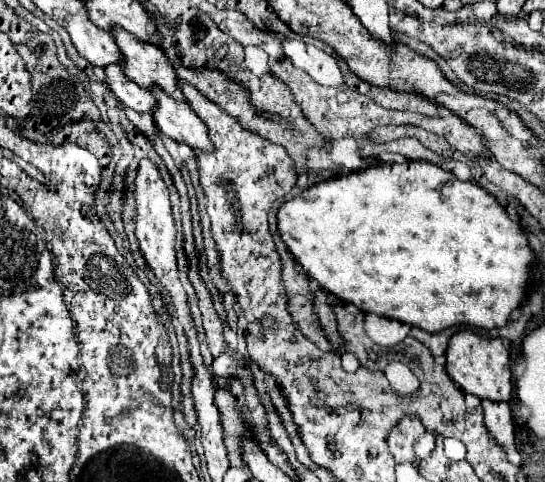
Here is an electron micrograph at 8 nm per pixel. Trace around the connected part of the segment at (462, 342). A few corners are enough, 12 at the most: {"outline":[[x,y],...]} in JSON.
{"outline":[[460,330],[446,370],[480,400],[510,402],[510,352],[500,338]]}

